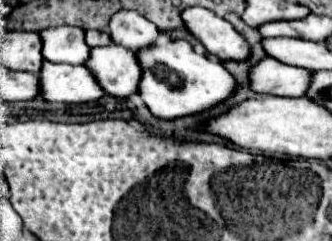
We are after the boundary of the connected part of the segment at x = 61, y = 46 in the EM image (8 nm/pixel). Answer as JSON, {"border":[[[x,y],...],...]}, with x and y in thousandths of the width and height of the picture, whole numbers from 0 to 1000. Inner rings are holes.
{"border":[[[226,108],[142,116],[123,141],[130,241],[148,257],[256,266],[268,241],[268,191],[256,183],[256,133]]]}

